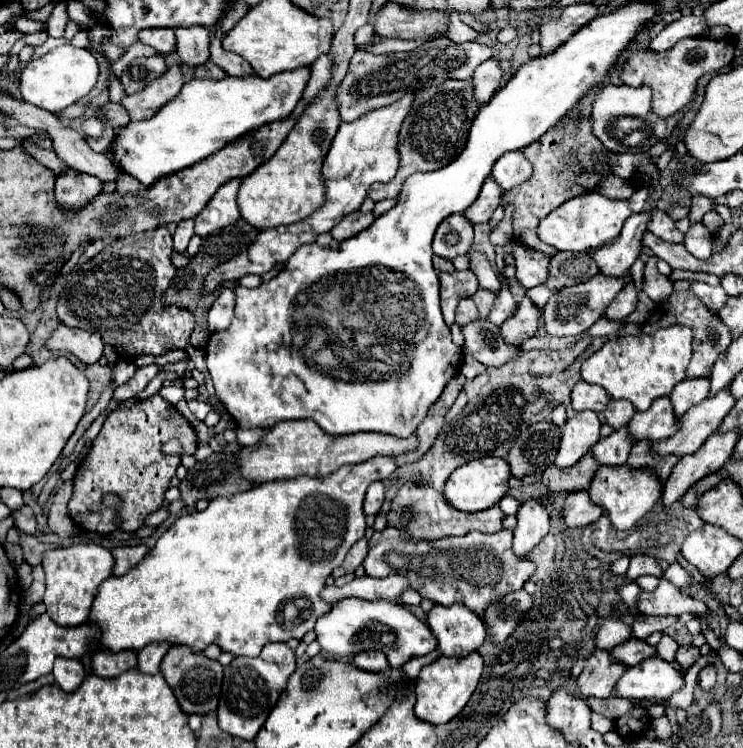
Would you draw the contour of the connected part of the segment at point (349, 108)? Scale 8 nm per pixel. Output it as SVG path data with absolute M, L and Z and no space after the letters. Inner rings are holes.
M445 36L427 40L411 52L395 52L395 54L387 54L387 56L375 56L375 54L357 50L351 58L349 72L337 90L341 120L353 122L375 108L393 104L395 100L403 98L405 94L415 94L417 90L423 90L429 86L439 86L441 82L445 82L449 78L469 80L471 74L475 72L475 68L481 62L489 60L491 56L493 56L493 50L485 44L477 44L477 42L457 44Z

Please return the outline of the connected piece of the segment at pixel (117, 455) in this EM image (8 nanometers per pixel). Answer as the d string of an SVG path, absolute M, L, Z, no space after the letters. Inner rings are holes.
M159 394L143 402L135 402L129 408L113 410L105 418L103 428L93 440L89 454L75 472L73 496L69 500L69 516L73 518L73 522L81 530L95 534L111 534L115 530L139 530L145 524L145 518L161 508L171 478L181 464L181 456L161 454L161 446L173 438L181 442L183 454L195 454L199 446L195 428L185 416L177 412L175 406L171 406ZM105 494L119 496L119 510L113 510L103 504Z

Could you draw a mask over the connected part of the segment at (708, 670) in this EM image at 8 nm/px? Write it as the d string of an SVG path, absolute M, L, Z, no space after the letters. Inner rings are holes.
M705 666L705 668L699 672L699 686L701 686L703 690L711 690L711 688L715 686L713 670L715 670L715 666Z

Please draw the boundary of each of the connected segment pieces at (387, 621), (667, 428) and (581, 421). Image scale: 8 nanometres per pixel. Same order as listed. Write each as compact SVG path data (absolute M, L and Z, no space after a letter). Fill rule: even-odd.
M345 598L333 604L329 614L319 618L319 622L315 624L315 632L321 650L329 656L351 658L353 654L363 650L381 650L387 656L391 668L401 668L407 660L437 650L437 642L429 626L415 618L405 606L393 602L367 602L359 598Z
M667 396L657 398L649 410L637 412L631 422L629 430L637 440L649 438L649 440L661 440L675 432L675 426L679 426L679 418L673 412L671 400Z
M585 410L569 418L561 426L561 442L559 442L559 452L555 456L555 464L559 468L569 468L577 464L591 450L591 446L597 444L599 428L601 422L595 412Z

